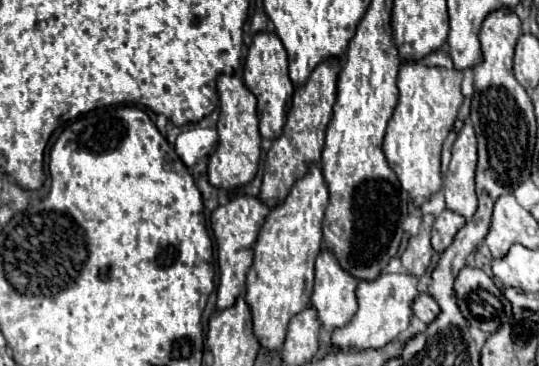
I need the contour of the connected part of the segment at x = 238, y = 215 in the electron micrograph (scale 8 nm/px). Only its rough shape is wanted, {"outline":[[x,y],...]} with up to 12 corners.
{"outline":[[237,195],[211,213],[217,309],[245,291],[269,207]]}

